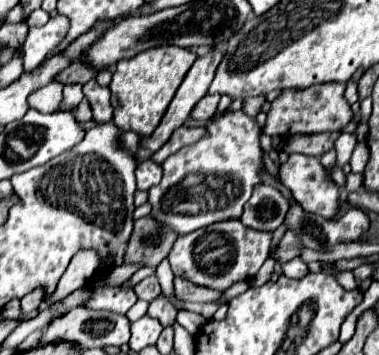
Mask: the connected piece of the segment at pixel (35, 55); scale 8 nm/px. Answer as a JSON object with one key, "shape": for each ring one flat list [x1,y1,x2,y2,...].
{"shape":[[52,16,46,26,40,28,30,28,30,34,22,46,24,52,24,70,32,72,38,68,38,64,44,60,44,56,64,40,66,32,70,28,70,20,66,16]]}

